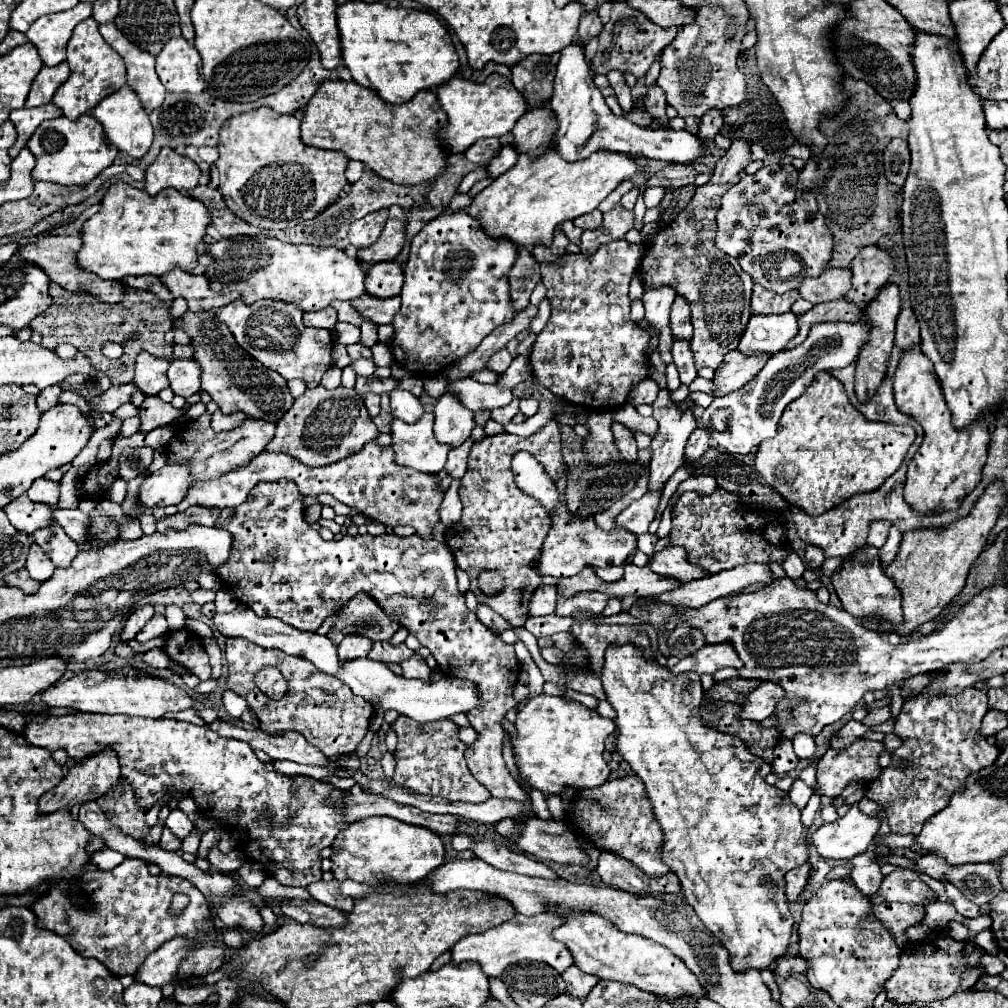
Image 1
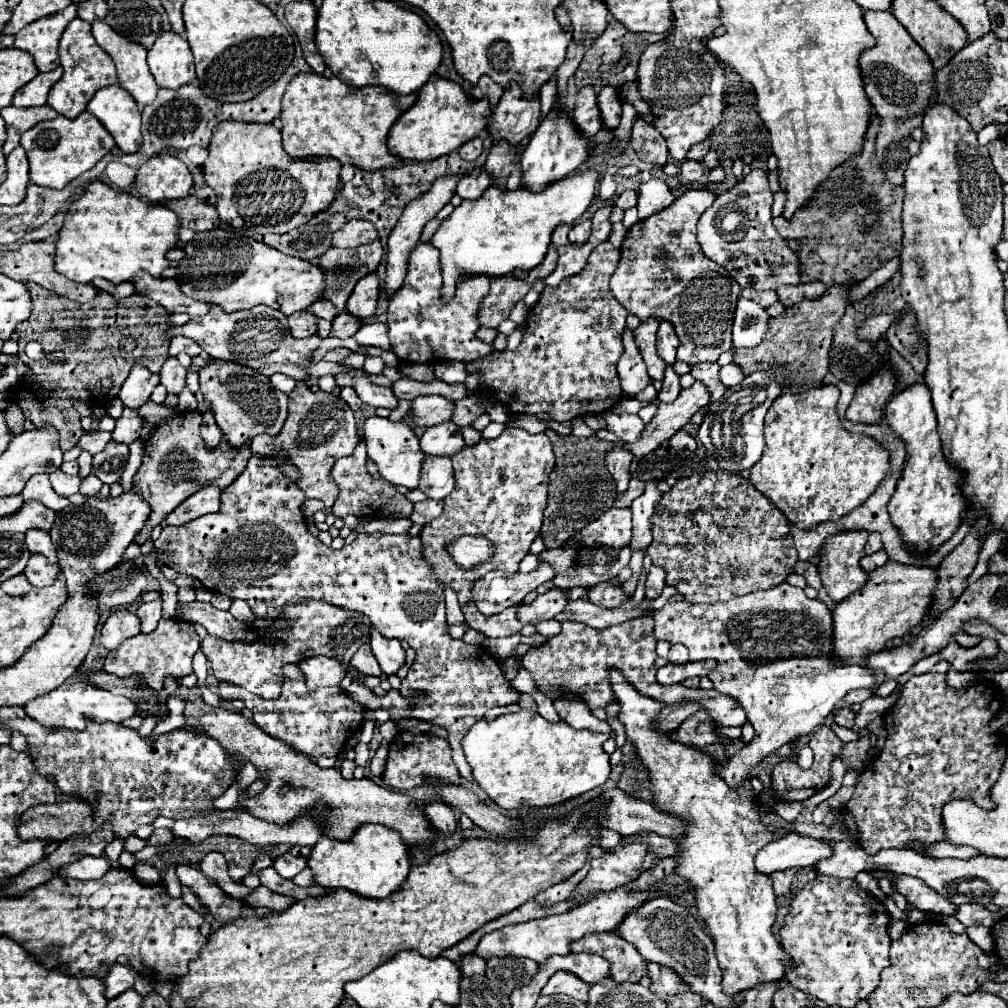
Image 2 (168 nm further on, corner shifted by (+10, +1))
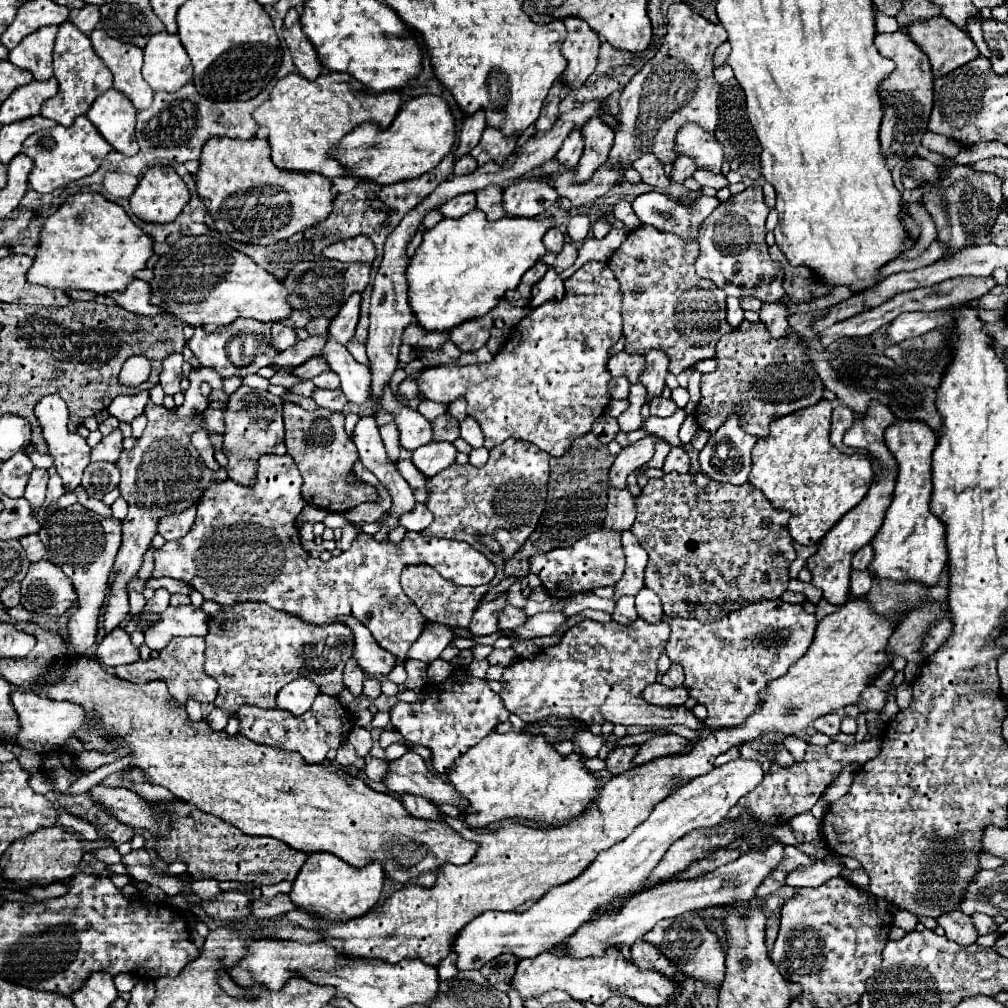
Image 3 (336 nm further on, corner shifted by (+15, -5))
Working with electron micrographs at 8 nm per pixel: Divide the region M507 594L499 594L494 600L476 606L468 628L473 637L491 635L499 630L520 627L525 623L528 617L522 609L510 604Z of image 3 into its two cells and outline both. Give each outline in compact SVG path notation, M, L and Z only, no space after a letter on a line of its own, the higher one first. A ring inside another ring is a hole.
M507 592L499 594L494 600L476 606L476 611L474 611L468 628L473 637L491 635L500 630L498 626L498 612L510 604L507 594Z
M509 604L502 608L502 611L498 612L498 626L500 630L509 630L516 627L520 627L525 623L527 616L523 613L522 609L513 607Z

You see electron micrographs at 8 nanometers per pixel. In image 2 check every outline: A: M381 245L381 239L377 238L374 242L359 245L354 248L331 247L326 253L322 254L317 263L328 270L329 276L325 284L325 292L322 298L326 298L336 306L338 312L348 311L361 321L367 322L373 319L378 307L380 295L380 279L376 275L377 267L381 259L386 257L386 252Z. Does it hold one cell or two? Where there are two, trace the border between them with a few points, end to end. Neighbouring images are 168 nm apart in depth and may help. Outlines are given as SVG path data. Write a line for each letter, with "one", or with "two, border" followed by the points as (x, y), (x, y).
A: two, border (375, 272), (370, 271), (366, 273), (355, 284), (347, 298), (345, 309)

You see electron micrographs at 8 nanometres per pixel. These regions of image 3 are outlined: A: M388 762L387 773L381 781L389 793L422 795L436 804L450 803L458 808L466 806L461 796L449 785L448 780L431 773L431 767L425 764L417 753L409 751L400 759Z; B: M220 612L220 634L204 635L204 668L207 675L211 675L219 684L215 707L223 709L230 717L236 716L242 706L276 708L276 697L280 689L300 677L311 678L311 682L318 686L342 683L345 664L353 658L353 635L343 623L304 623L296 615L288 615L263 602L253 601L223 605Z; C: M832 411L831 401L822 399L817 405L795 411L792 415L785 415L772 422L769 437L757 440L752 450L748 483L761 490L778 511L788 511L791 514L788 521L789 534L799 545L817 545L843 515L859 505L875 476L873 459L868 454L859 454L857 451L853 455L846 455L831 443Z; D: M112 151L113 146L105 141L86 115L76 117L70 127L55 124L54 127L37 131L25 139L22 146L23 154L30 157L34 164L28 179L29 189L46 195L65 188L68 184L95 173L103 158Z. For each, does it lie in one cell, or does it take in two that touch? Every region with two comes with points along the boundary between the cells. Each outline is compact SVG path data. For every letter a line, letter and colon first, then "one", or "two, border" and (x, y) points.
A: one
B: one
C: one
D: one

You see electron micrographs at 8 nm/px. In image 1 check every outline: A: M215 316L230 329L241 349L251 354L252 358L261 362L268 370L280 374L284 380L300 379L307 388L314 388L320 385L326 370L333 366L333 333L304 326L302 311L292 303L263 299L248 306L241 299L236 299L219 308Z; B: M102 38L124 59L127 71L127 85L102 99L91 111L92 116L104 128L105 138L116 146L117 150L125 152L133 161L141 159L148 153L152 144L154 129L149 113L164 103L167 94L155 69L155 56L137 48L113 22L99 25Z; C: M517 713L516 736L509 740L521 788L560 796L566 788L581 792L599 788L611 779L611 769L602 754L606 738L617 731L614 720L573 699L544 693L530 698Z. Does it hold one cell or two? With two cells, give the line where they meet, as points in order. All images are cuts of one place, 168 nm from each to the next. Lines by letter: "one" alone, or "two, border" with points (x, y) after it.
A: one
B: two, border (126, 85), (137, 95), (139, 102), (148, 113)
C: one

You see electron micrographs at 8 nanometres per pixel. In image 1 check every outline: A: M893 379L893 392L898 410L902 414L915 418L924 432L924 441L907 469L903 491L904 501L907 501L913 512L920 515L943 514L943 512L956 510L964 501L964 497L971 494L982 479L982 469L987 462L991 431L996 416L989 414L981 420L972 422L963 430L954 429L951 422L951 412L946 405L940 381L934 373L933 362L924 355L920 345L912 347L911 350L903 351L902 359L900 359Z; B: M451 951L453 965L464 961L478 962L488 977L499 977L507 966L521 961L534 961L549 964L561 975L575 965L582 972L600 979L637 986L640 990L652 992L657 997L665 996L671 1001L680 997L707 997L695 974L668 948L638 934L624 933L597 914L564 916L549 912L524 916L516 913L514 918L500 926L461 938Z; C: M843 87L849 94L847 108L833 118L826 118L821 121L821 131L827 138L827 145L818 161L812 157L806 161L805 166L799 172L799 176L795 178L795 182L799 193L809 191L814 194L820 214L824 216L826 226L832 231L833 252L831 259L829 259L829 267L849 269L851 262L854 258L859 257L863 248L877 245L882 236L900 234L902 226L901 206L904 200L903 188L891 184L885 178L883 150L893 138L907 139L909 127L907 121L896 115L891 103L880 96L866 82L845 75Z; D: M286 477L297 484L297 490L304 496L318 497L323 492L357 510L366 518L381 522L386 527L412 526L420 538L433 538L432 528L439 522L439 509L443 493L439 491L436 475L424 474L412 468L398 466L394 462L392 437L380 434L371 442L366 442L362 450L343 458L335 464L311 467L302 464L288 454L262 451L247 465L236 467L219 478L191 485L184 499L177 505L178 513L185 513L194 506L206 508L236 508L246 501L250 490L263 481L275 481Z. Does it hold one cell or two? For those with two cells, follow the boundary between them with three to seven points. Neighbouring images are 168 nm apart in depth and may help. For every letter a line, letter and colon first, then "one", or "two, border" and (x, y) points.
A: one
B: two, border (556, 914), (563, 921), (552, 934), (570, 951), (574, 964)
C: one
D: one

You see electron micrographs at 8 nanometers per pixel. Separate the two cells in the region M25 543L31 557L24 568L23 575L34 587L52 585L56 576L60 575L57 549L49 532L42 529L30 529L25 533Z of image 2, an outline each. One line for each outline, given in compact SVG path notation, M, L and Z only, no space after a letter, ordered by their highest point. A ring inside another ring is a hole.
M30 529L25 533L25 543L31 553L41 553L48 562L59 564L57 549L51 540L49 532L42 529Z
M31 553L23 575L34 587L47 587L47 585L52 585L60 572L59 564L48 562L47 557L42 556L41 553Z

